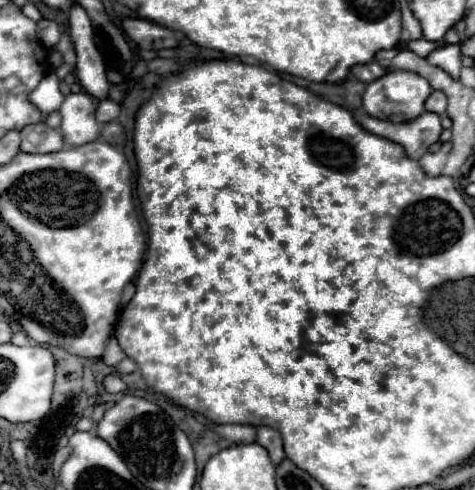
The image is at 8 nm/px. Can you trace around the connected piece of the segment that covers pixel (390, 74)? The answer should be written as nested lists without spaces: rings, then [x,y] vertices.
[[[387,70],[381,78],[367,84],[363,94],[363,110],[369,116],[391,120],[391,122],[407,122],[425,112],[425,100],[431,94],[431,86],[423,76],[409,70]]]

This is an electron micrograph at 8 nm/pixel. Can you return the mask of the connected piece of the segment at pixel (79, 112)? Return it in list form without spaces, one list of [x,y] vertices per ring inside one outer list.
[[[87,92],[65,96],[59,114],[61,132],[67,144],[81,146],[99,138],[101,124],[95,120],[95,100]]]

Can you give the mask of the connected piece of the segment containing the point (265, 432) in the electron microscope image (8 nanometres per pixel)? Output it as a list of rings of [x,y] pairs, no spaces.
[[[257,426],[257,438],[255,438],[255,442],[259,442],[263,448],[267,448],[267,452],[269,452],[273,464],[279,464],[279,460],[285,458],[281,434],[279,434],[275,428]]]

